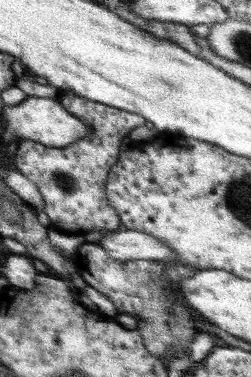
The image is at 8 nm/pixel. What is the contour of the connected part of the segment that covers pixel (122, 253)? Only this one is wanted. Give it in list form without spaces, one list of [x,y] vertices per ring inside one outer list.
[[[120,228],[116,231],[109,231],[104,236],[100,235],[98,245],[106,249],[112,260],[120,262],[132,260],[177,260],[176,254],[152,235]]]

